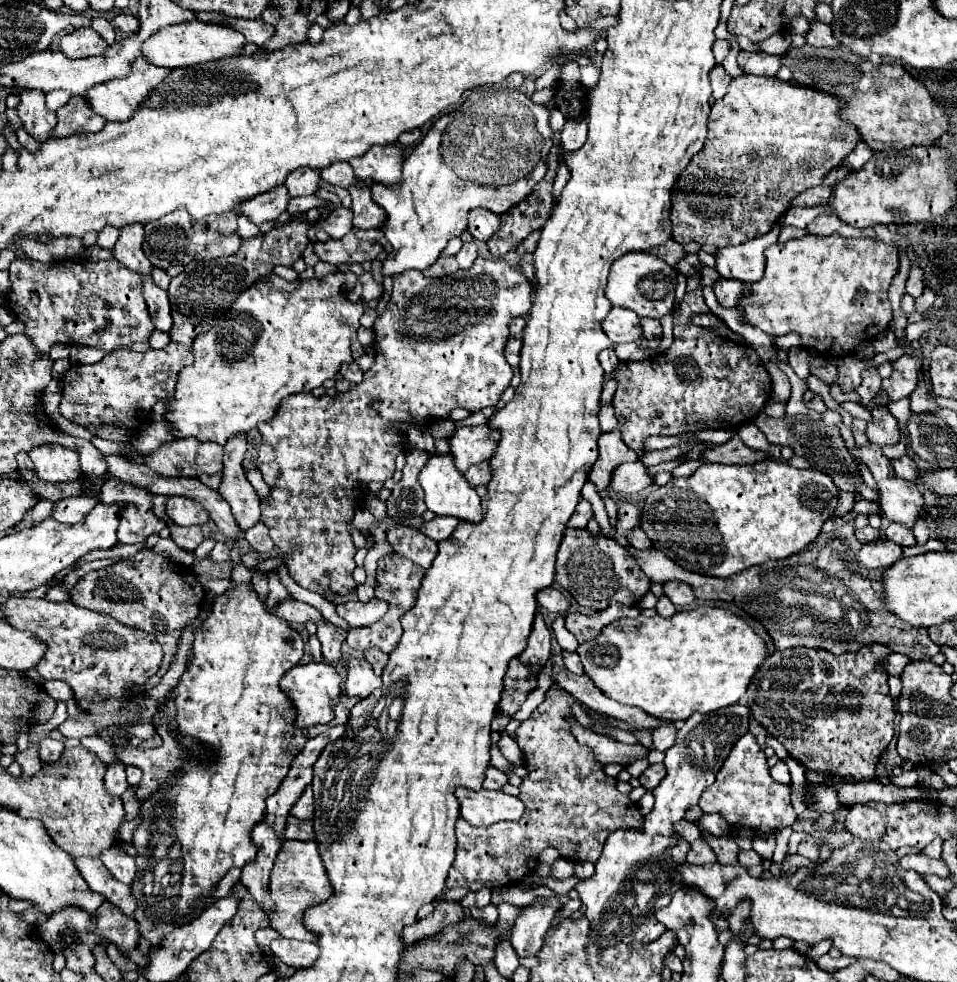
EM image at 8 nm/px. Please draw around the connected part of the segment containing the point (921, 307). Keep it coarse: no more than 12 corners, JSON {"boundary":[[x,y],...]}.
{"boundary":[[929,287],[915,299],[917,312],[925,312],[933,306],[934,292]]}

